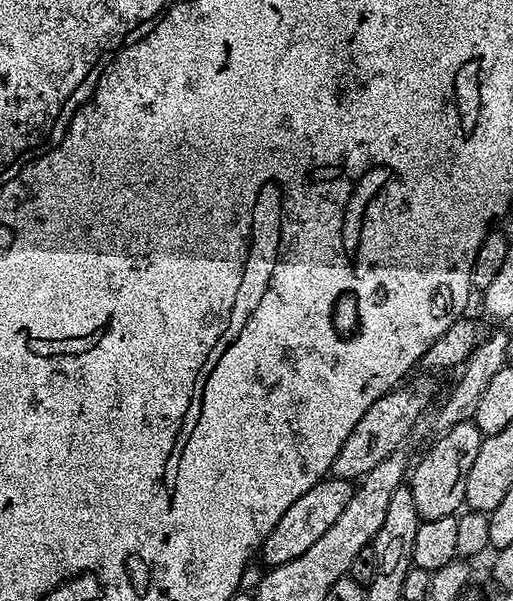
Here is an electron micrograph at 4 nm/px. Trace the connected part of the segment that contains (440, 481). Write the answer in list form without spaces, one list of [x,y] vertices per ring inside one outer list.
[[[472,421],[458,423],[439,435],[441,437],[425,451],[420,462],[417,465],[415,462],[410,469],[410,488],[420,521],[456,517],[465,508],[466,478],[482,440],[482,434]]]

